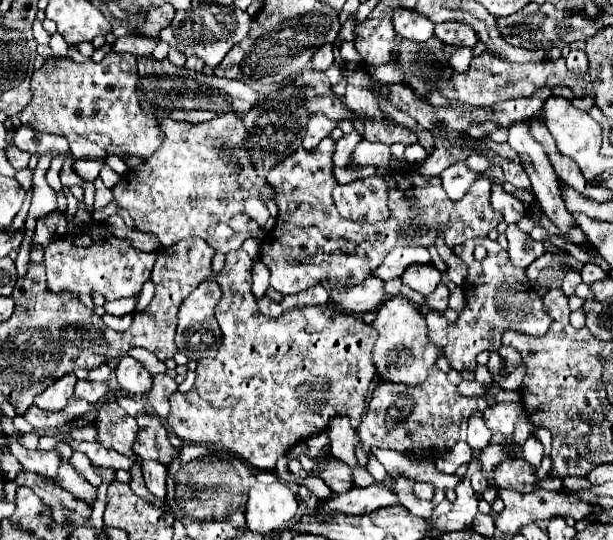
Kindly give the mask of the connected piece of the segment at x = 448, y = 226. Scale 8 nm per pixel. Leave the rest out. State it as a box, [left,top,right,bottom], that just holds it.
[260,137,502,295]

